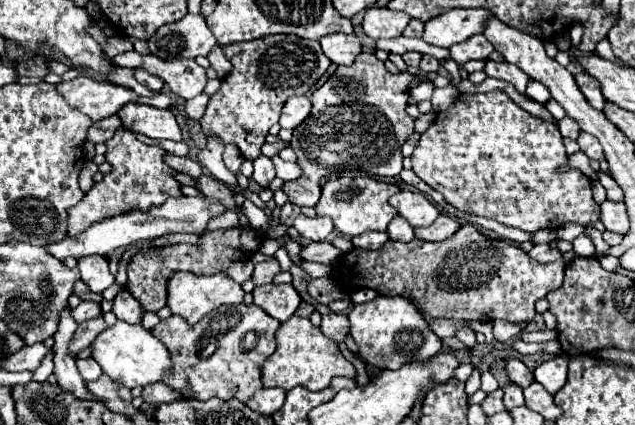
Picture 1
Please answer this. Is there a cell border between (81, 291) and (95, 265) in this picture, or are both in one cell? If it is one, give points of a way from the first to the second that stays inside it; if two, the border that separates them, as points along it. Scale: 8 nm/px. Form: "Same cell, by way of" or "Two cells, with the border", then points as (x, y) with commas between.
Two cells, with the border (80, 280), (83, 281), (83, 283), (86, 283), (95, 293), (102, 293)

